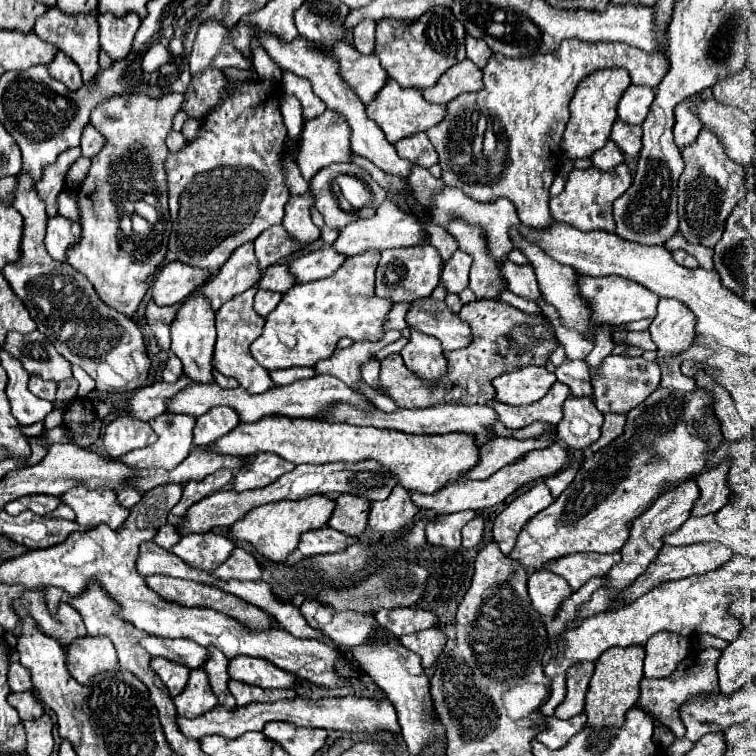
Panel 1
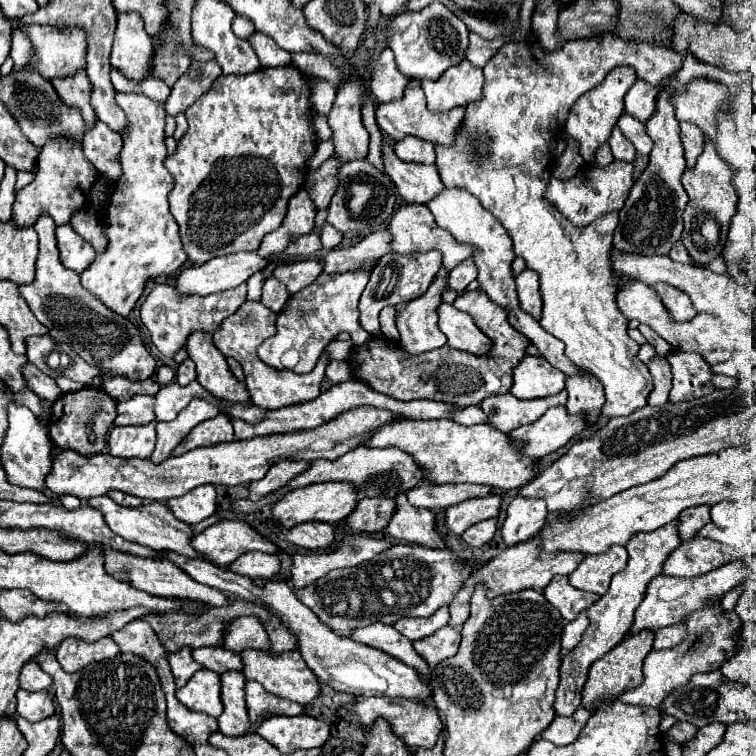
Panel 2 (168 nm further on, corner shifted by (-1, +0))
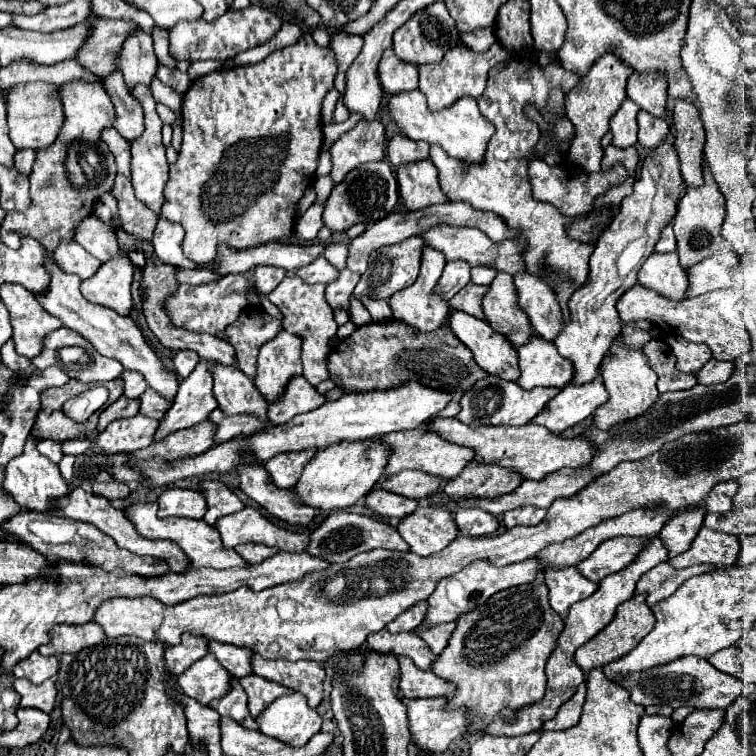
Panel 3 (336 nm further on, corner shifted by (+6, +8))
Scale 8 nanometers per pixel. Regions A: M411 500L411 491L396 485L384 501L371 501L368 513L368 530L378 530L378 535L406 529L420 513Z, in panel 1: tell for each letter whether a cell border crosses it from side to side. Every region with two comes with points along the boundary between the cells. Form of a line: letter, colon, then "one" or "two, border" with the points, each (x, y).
A: one

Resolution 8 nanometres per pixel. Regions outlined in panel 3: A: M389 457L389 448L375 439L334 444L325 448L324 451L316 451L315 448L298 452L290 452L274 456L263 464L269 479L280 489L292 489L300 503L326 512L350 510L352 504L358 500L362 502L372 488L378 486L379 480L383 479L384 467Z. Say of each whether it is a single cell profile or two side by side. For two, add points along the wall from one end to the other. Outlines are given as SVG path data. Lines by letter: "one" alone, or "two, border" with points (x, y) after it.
A: two, border (317, 451), (303, 468), (292, 488)

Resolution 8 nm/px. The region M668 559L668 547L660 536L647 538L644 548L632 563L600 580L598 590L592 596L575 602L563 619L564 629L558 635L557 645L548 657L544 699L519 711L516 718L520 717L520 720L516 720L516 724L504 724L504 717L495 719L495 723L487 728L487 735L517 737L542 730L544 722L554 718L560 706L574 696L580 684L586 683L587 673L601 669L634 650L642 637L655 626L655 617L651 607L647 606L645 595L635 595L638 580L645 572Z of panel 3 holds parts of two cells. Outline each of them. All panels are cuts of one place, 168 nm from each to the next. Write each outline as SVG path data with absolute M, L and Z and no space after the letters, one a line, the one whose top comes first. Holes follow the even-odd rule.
M660 536L647 538L644 548L632 563L615 574L609 574L609 576L605 576L604 579L600 580L598 590L592 596L588 596L580 602L575 602L569 608L568 615L563 619L564 629L558 635L557 645L552 650L550 657L548 657L546 667L547 690L544 699L531 705L531 707L525 707L523 711L519 711L516 718L520 717L520 720L516 720L516 724L504 724L504 717L495 719L495 723L487 728L487 735L517 737L542 730L544 722L554 718L560 706L574 696L580 684L586 683L586 674L582 673L581 668L575 662L576 650L579 650L583 644L586 644L588 640L591 640L598 632L611 624L620 605L634 597L638 580L645 572L656 567L657 564L667 562L668 559L668 547Z
M634 595L628 602L620 605L614 620L607 628L598 632L596 636L583 644L579 650L576 650L574 656L576 665L585 674L595 671L595 669L601 669L606 664L626 656L626 654L634 650L642 637L651 632L653 626L655 626L655 617L651 607L647 606L645 595Z

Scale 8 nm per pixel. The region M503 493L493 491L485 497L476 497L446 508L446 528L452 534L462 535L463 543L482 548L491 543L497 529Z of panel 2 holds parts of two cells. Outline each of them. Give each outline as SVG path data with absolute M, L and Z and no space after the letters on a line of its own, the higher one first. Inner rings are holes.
M493 491L485 497L476 497L446 508L446 528L452 534L462 535L469 526L490 517L496 518L501 510L503 493Z
M490 517L490 519L472 524L465 532L462 532L463 543L475 548L482 548L483 545L491 543L498 531L497 522L496 518Z

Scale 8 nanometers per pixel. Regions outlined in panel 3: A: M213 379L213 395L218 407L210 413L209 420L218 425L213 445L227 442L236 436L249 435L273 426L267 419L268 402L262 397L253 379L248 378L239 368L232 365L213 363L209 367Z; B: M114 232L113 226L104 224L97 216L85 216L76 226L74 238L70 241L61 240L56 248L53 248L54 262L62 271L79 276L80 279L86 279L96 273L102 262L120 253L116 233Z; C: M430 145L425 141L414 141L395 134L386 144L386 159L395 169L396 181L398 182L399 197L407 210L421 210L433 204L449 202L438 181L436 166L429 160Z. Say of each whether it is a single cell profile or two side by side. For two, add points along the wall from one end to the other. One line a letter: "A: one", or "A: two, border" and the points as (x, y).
A: two, border (218, 407), (228, 414), (249, 412), (254, 413), (263, 420), (267, 419)
B: two, border (72, 239), (87, 251), (101, 262)
C: two, border (428, 158), (410, 161), (394, 168)

